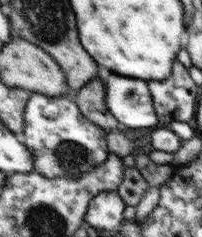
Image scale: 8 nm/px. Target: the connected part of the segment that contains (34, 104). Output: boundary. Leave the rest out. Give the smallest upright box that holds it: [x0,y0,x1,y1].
[19,93,107,179]

